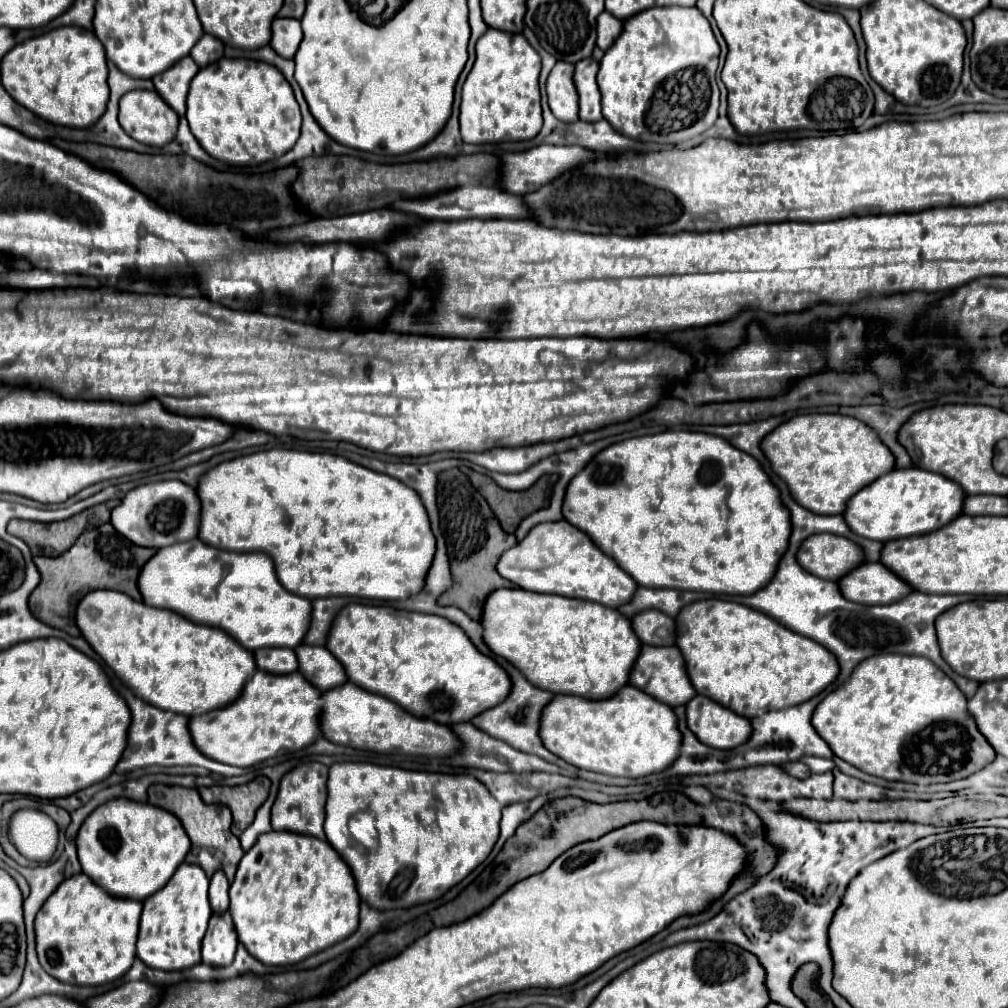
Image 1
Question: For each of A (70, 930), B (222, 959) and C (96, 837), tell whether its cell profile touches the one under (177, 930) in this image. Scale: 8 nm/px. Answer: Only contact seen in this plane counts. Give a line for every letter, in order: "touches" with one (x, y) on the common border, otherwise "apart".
A: touches (138, 931)
B: touches (203, 938)
C: touches (165, 884)

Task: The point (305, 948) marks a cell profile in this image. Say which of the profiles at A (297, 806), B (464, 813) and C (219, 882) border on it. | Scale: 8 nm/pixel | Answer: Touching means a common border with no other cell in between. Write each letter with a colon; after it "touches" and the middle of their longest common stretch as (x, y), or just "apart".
A: touches (300, 833)
B: touches (349, 868)
C: touches (228, 897)

